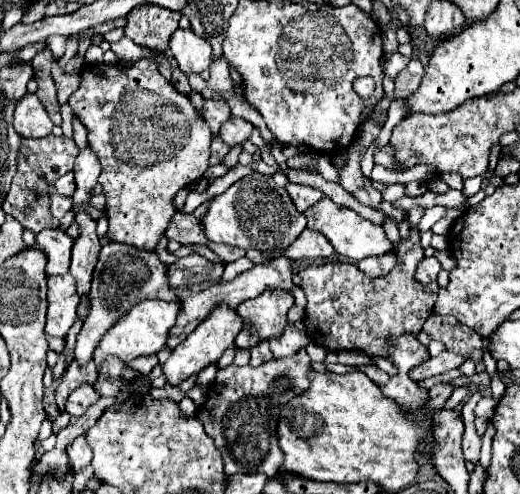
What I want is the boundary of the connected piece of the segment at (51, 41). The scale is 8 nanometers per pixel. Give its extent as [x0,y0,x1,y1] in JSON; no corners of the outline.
[45,37,67,59]

